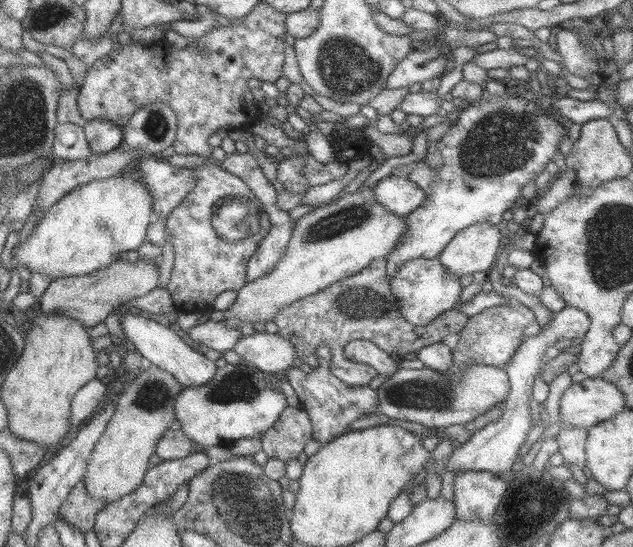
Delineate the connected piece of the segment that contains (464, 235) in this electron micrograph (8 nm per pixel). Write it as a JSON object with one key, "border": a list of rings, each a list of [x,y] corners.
{"border":[[[485,221],[475,223],[455,233],[436,258],[447,272],[457,278],[461,275],[472,275],[474,272],[479,271],[489,273],[492,266],[496,264],[496,257],[501,248],[499,246],[501,237],[497,225],[491,225],[491,223]]]}

